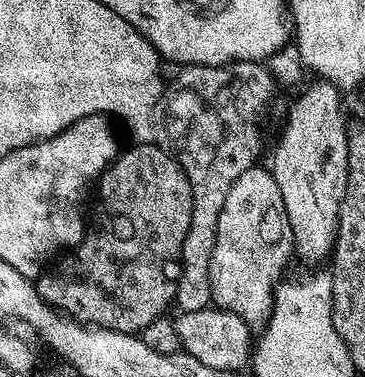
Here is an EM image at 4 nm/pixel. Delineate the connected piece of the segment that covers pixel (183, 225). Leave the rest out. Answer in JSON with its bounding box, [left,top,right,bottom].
[36,142,192,335]

